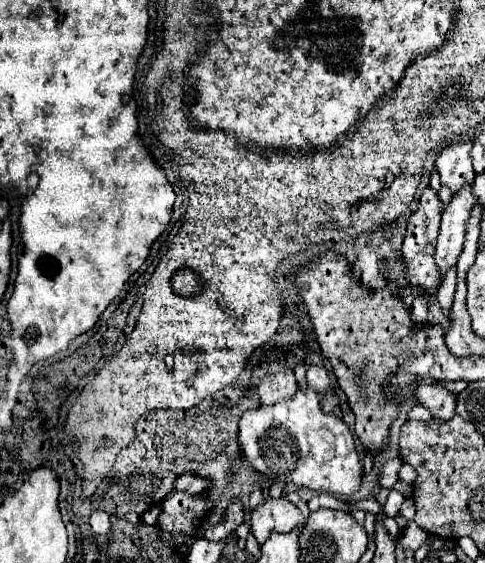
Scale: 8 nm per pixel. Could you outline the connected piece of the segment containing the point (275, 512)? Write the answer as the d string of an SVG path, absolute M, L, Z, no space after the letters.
M284 495L278 499L266 499L258 509L250 513L250 533L262 545L276 527L276 533L290 533L304 525L304 517L296 505Z

